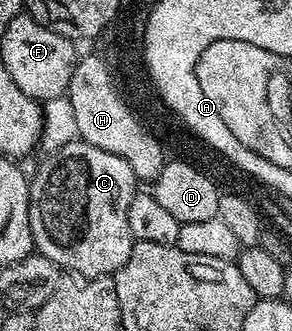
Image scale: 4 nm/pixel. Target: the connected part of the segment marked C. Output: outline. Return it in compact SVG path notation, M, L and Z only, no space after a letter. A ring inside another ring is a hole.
M75 140L53 151L38 166L30 178L30 207L28 220L34 237L34 248L48 260L52 260L63 271L73 272L83 278L113 276L132 256L134 237L128 228L128 204L132 204L136 193L136 179L128 160L104 152L92 144Z

